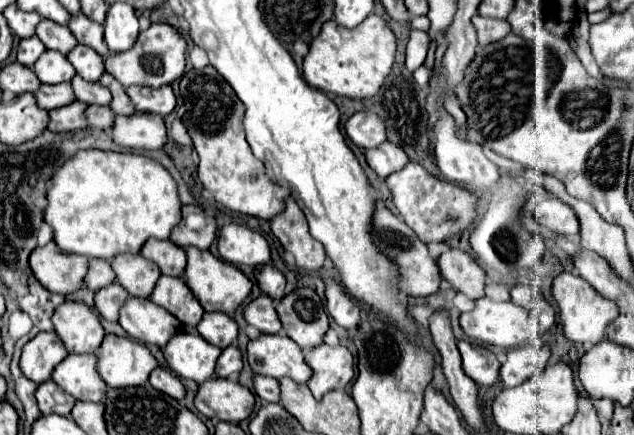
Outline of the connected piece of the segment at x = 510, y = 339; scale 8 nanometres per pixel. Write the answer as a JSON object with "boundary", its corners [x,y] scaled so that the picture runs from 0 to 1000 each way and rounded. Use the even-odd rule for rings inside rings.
{"boundary":[[[771,680],[752,685],[749,708],[724,726],[724,745],[743,782],[790,800],[812,800],[831,786],[825,759],[828,736],[828,708],[812,703],[809,694],[774,690]]]}

